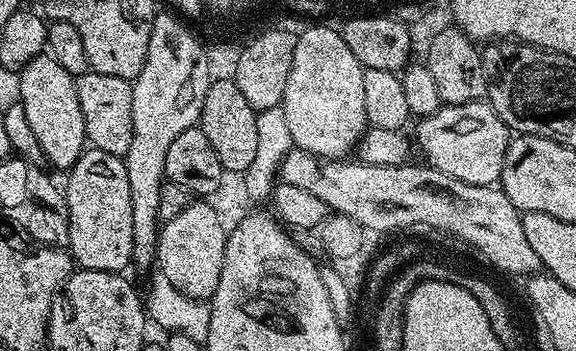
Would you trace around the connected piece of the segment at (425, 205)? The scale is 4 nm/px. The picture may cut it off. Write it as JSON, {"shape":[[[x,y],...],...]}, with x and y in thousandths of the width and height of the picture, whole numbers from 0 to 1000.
{"shape":[[[510,422],[491,456],[488,507],[509,524],[509,536],[530,536],[530,547],[550,558],[569,601],[620,627],[632,658],[714,655],[719,644],[743,644],[813,689],[880,781],[915,786],[938,766],[932,718],[925,718],[918,684],[911,684],[903,601],[873,556],[865,527],[807,524],[753,473],[714,470],[637,473],[622,456],[554,450],[533,427]]]}

